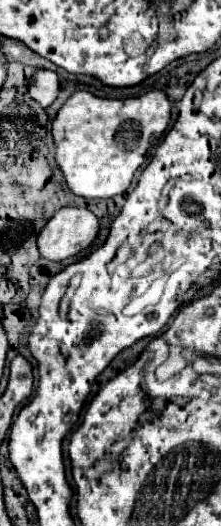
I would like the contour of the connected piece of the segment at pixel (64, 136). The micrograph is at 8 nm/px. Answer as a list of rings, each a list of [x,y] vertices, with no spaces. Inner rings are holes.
[[[89,91],[73,93],[65,105],[57,111],[51,133],[55,141],[55,161],[57,167],[63,171],[67,187],[73,195],[85,199],[111,199],[115,195],[123,195],[133,181],[135,171],[145,163],[149,149],[161,139],[169,125],[171,105],[163,91],[149,91],[141,97],[133,99],[101,99],[91,95]]]

